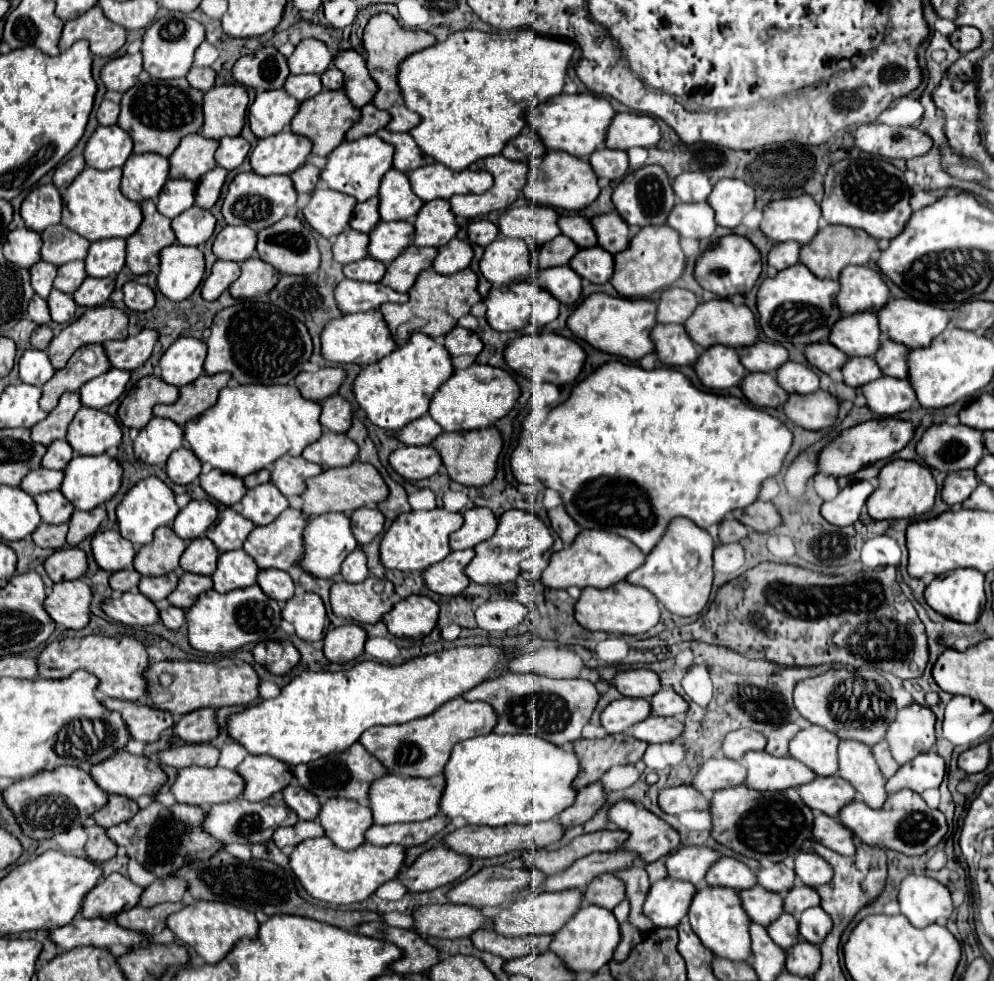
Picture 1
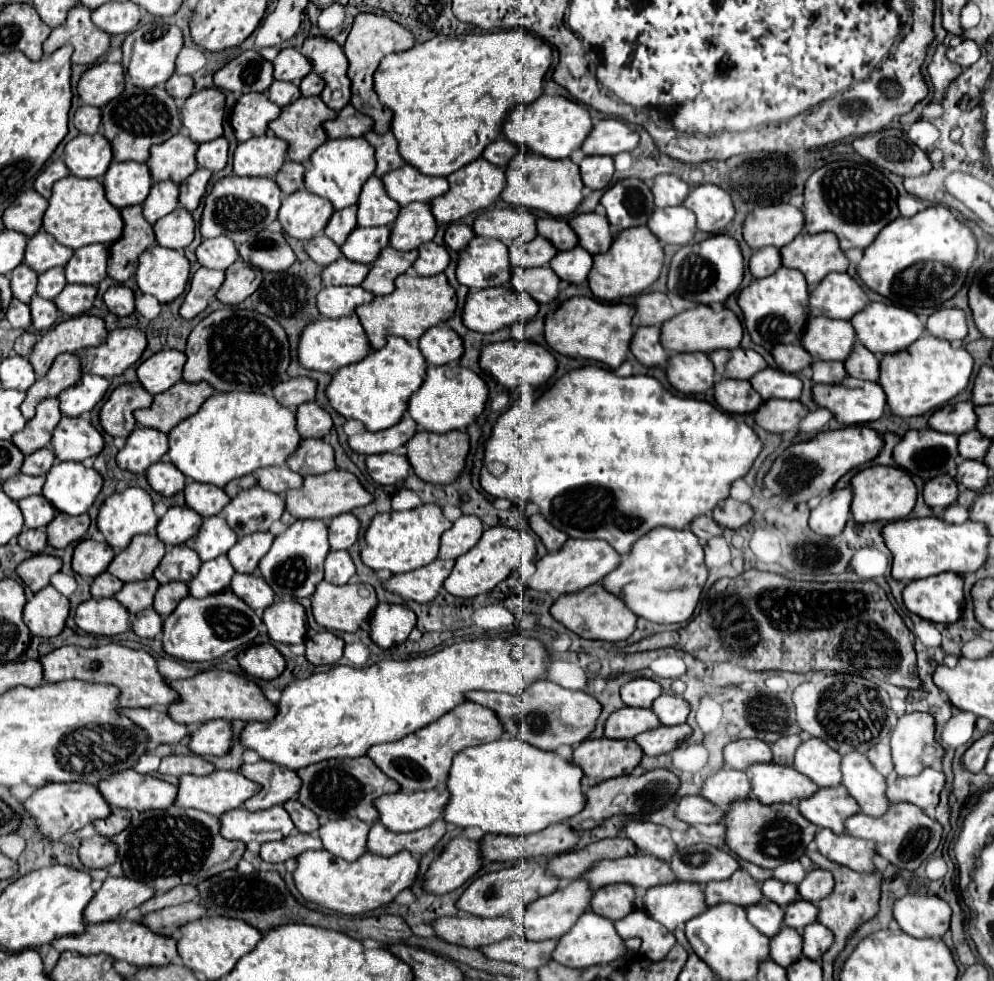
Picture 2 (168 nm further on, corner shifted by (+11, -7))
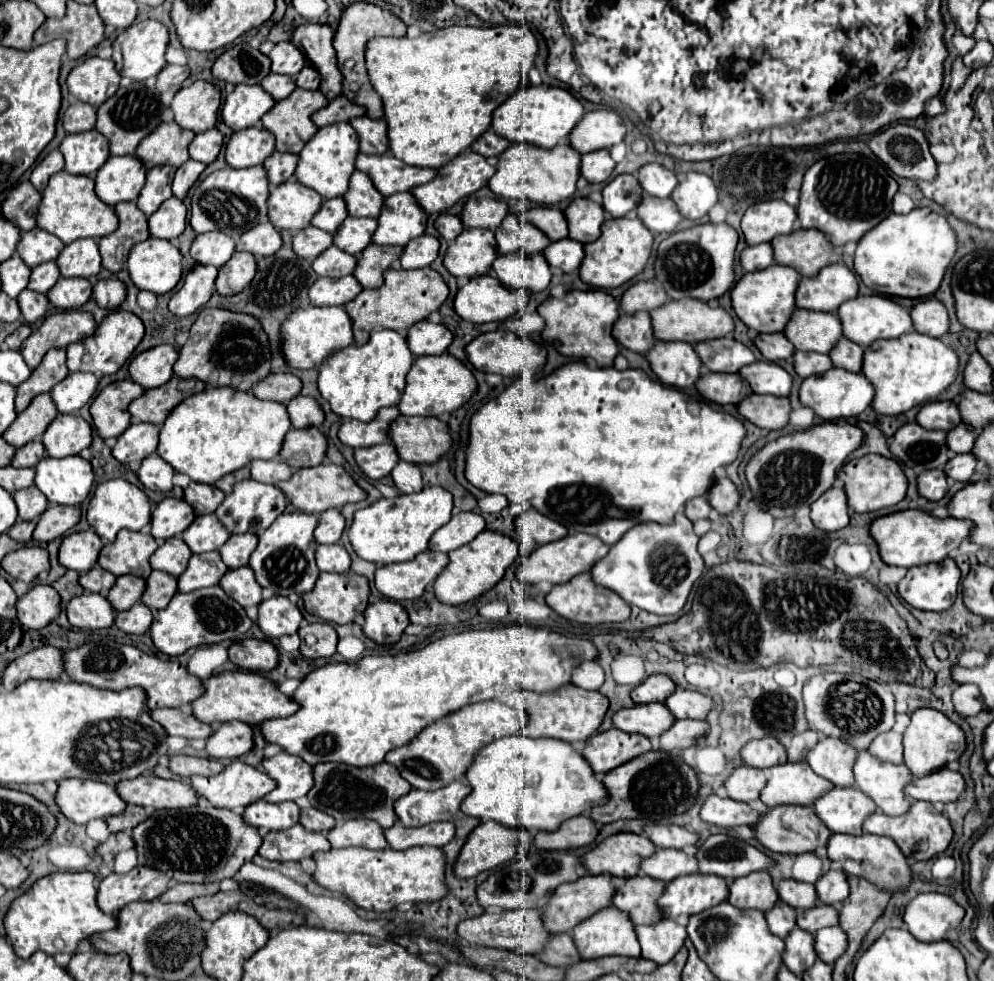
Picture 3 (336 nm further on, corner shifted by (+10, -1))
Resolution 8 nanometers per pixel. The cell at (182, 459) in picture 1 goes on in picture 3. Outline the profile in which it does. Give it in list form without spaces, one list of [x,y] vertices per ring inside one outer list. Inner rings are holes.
[[[148,455],[138,471],[136,477],[140,479],[140,483],[150,489],[150,491],[160,491],[160,493],[168,493],[172,489],[172,477],[174,477],[174,469],[170,469],[170,465],[166,465],[166,461],[162,461],[162,457],[158,455]]]

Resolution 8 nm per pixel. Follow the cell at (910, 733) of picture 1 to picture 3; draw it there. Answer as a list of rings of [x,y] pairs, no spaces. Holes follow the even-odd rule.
[[[936,709],[914,711],[912,721],[904,733],[904,763],[916,777],[926,777],[932,771],[938,771],[944,765],[958,761],[964,751],[966,751],[966,735],[954,721],[950,721],[944,713]]]

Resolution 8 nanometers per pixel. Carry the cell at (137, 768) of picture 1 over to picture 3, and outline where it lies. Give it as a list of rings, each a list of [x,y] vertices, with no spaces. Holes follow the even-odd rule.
[[[142,775],[130,781],[120,781],[118,795],[132,805],[154,809],[186,809],[198,803],[198,795],[182,781],[168,781],[156,775]]]

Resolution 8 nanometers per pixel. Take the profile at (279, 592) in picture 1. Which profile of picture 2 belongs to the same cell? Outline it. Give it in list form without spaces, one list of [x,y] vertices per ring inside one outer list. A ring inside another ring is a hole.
[[[237,573],[233,577],[231,591],[237,597],[241,597],[245,603],[249,603],[249,607],[253,609],[267,609],[275,599],[275,593],[271,591],[269,583],[265,583],[265,579],[257,573],[249,573],[249,575]]]

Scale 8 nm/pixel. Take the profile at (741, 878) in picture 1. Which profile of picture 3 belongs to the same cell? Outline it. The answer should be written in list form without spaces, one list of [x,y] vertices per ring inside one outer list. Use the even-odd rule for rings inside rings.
[[[766,871],[738,877],[732,881],[728,889],[730,889],[728,903],[732,903],[738,909],[758,909],[766,913],[778,901],[778,891],[774,889],[772,877]]]

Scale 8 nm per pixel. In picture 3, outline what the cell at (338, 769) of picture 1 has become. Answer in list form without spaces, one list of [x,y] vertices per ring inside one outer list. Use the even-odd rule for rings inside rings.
[[[322,763],[314,767],[314,787],[308,793],[312,807],[318,811],[330,813],[336,817],[338,823],[366,817],[378,821],[384,829],[392,827],[398,821],[394,813],[394,803],[412,791],[412,785],[402,779],[398,769],[388,763],[370,767],[370,769],[354,769],[352,765],[338,765],[338,763]]]

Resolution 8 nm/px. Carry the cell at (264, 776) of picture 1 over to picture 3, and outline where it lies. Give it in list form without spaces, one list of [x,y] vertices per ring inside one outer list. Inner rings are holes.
[[[280,753],[272,759],[264,759],[262,767],[278,783],[276,789],[264,797],[268,803],[294,801],[314,787],[314,767],[296,755]]]

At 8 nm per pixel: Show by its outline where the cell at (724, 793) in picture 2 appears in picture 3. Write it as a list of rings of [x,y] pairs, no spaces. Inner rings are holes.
[[[742,765],[724,781],[724,789],[730,799],[750,803],[758,801],[760,791],[766,787],[766,781],[768,781],[768,771]]]

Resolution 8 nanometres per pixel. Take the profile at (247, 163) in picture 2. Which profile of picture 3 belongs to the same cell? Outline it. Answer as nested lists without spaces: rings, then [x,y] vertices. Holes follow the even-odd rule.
[[[248,127],[234,131],[226,145],[226,163],[234,169],[262,165],[274,151],[274,137],[264,127]]]

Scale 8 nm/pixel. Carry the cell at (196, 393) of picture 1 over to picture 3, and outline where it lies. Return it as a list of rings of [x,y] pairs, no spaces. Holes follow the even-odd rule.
[[[176,375],[162,387],[148,389],[142,397],[130,403],[128,411],[136,421],[152,423],[152,425],[162,425],[166,415],[190,393],[200,393],[204,391],[202,381],[190,381],[190,391],[176,389]]]

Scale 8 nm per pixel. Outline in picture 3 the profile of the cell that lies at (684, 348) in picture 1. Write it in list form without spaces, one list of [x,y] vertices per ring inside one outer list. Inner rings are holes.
[[[648,313],[620,315],[618,321],[614,323],[612,337],[626,349],[640,353],[640,355],[644,355],[656,341]]]

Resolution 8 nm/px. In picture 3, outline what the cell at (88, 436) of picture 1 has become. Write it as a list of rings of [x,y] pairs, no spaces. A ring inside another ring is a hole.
[[[62,415],[48,425],[42,435],[42,443],[50,457],[78,455],[92,443],[92,429],[80,415]]]

